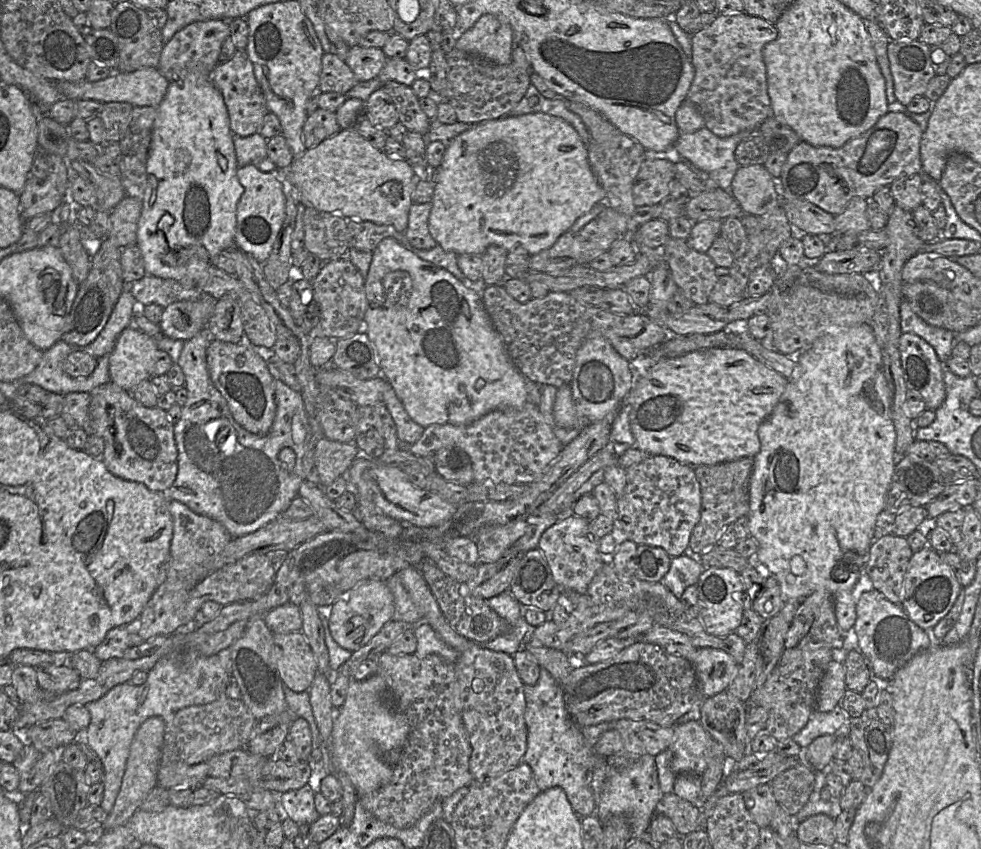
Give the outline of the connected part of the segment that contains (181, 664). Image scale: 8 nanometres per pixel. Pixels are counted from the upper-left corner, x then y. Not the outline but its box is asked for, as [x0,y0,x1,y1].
[82,648,238,814]

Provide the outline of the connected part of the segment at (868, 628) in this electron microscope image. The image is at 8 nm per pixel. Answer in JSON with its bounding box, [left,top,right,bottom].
[854,590,932,683]

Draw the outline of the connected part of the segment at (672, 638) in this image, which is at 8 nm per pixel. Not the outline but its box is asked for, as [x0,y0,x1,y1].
[641,625,698,662]

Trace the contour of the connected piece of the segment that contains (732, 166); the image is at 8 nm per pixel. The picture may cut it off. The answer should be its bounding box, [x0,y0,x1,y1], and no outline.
[672,127,751,192]

